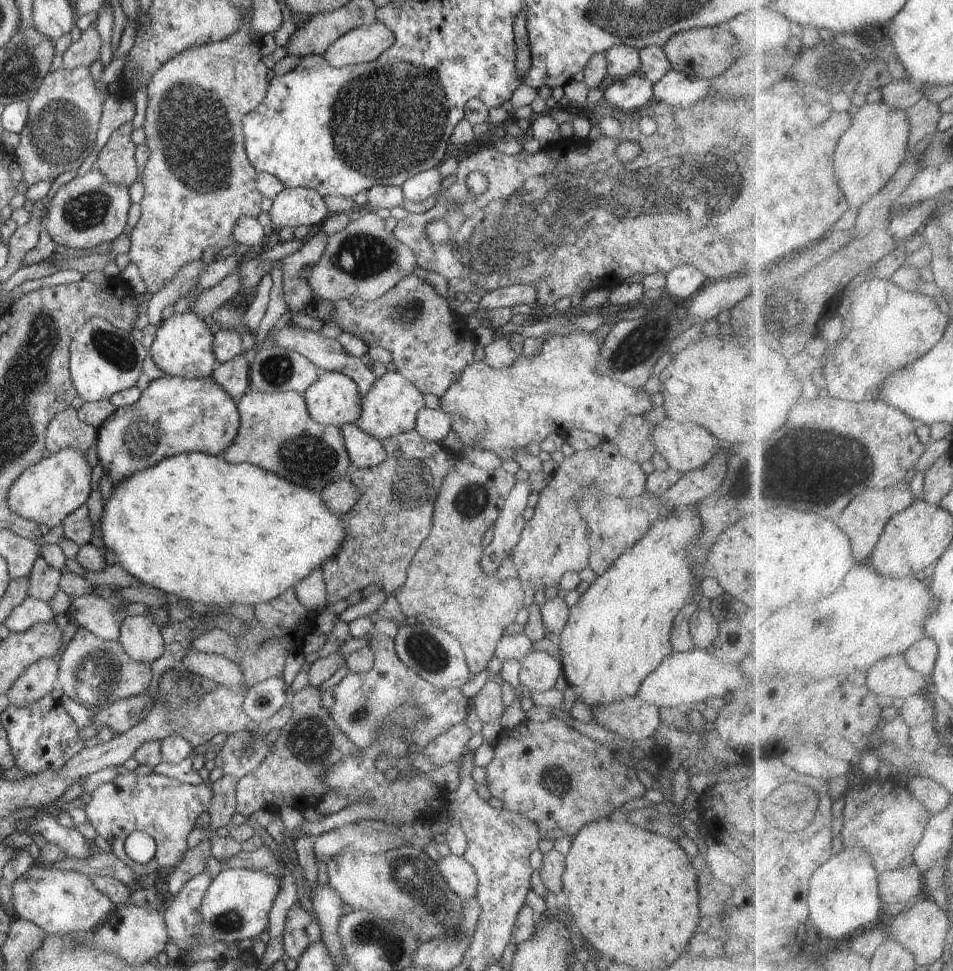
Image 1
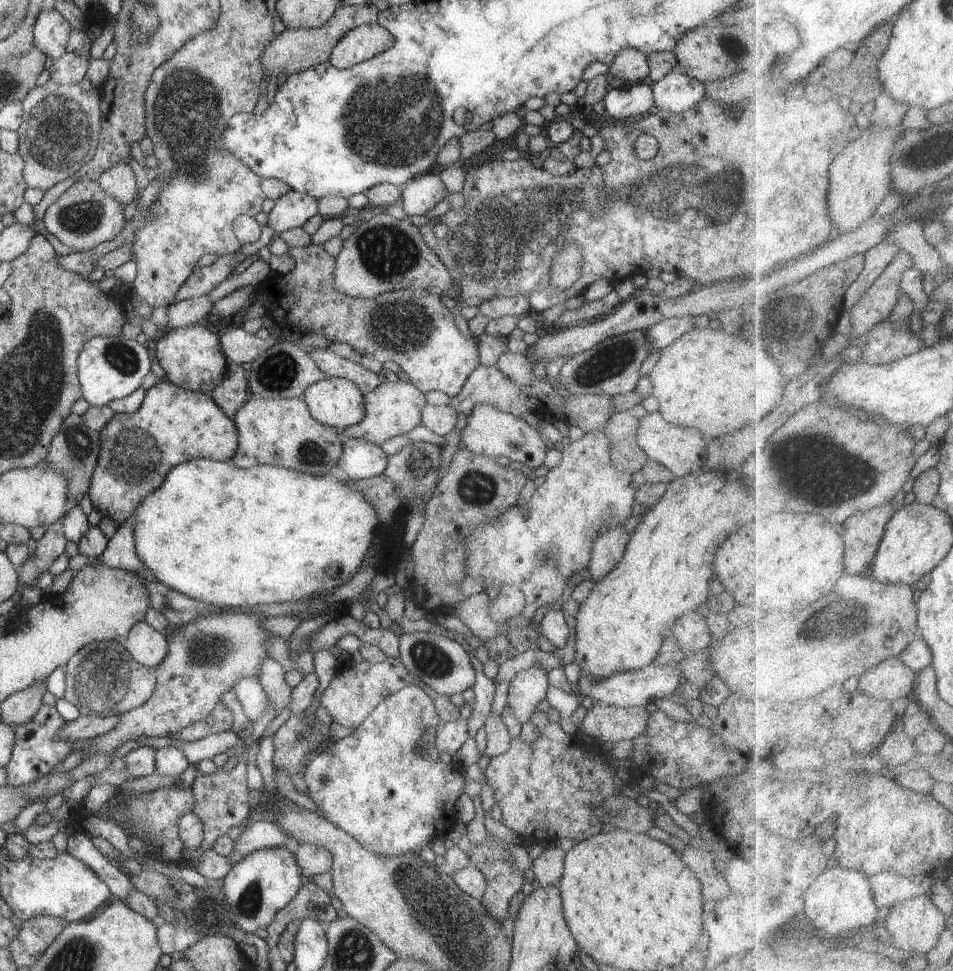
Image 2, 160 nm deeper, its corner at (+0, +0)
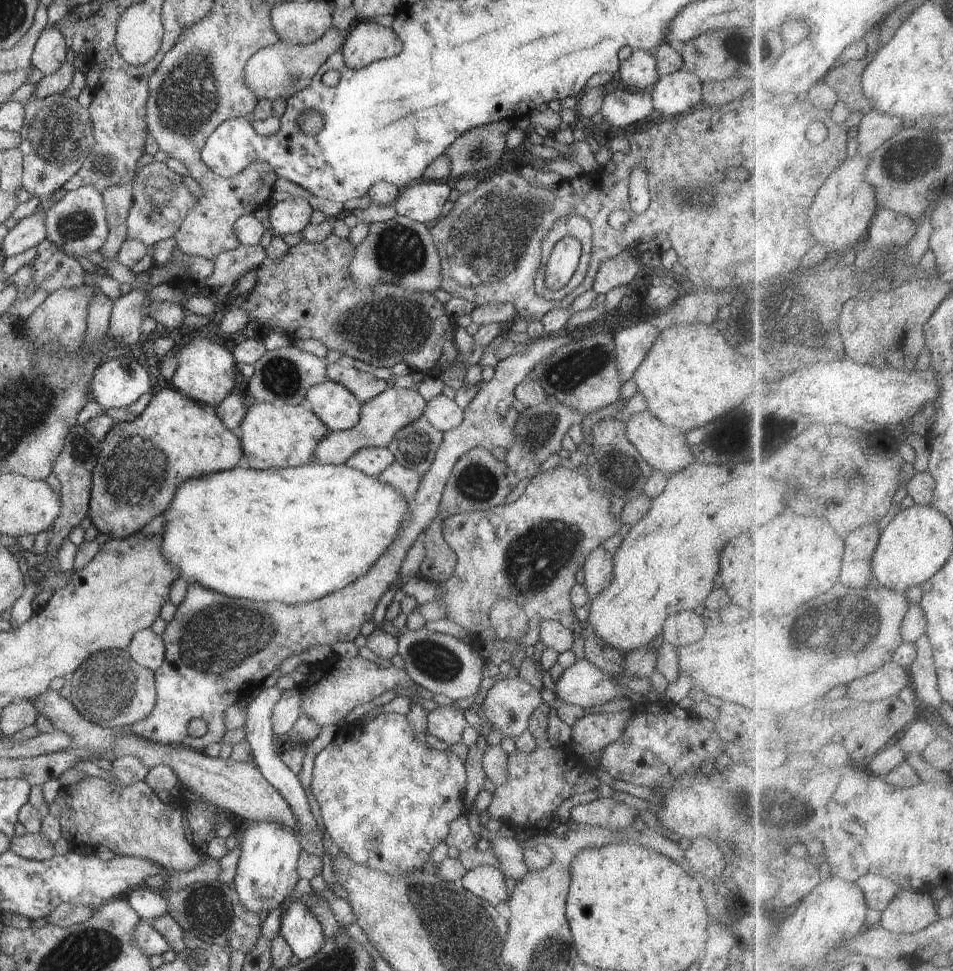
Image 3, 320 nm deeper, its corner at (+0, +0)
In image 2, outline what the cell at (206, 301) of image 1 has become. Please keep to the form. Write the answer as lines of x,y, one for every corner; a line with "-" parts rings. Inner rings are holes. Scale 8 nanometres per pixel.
207,297
184,299
168,306
168,324
172,329
195,325
205,321
208,314
211,314
213,302

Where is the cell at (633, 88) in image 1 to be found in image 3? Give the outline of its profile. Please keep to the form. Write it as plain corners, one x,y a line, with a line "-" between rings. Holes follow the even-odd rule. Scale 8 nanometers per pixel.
616,89
603,98
599,111
603,120
619,131
628,124
646,120
654,109
650,93

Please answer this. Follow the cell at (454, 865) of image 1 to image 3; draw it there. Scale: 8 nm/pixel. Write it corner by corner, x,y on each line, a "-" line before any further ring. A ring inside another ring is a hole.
482,865
467,871
461,878
460,884
495,907
508,900
505,879
500,869
492,865

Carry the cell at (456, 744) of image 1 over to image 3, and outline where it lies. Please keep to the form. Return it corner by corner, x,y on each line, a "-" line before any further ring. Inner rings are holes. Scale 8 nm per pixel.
450,705
429,706
427,720
429,733
449,746
461,742
462,732
469,726
464,719
464,712

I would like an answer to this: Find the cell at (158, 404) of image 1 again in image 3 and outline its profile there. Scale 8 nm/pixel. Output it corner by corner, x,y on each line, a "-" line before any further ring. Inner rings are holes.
164,388
156,391
156,394
153,394
152,400
148,403
144,412
136,420
125,423
115,422
110,432
106,435
106,438
100,443
100,446
99,459
92,471
89,517
91,523
98,529
99,534
106,534
110,539
125,539
133,534
140,533
146,525
150,524
152,519
162,515
169,508
174,497
177,495
178,489
188,479
233,469
243,456
239,436
224,426
213,406
194,402
194,400
180,394
176,389
172,390
172,388

